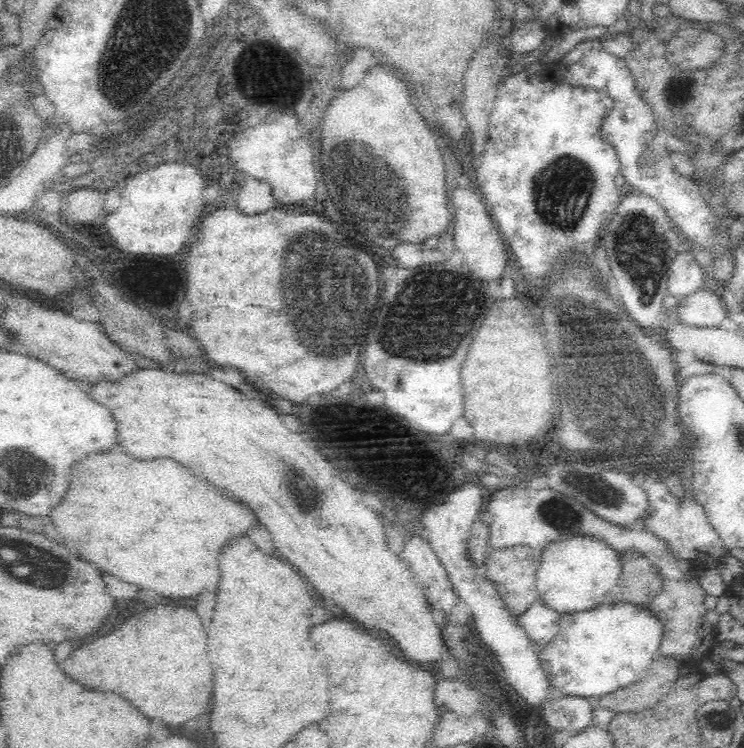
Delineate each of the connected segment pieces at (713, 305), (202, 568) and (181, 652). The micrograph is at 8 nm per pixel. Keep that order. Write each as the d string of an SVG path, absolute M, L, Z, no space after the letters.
M703 287L678 298L676 306L684 326L719 326L727 312L722 296Z
M110 450L90 454L82 464L76 464L66 494L60 498L58 506L50 510L50 520L54 520L54 524L58 524L58 532L74 540L74 544L78 544L78 552L82 552L86 560L94 560L100 570L108 570L124 582L140 588L184 598L194 596L204 588L216 592L220 580L216 564L218 548L226 536L244 532L254 522L254 514L245 504L216 494L216 488L210 482L196 478L176 460L136 460Z
M158 604L158 608L146 608L146 612L130 612L106 634L88 638L62 662L62 668L76 680L94 684L94 688L122 692L144 716L182 724L204 714L210 706L214 678L206 638L208 634L194 608Z

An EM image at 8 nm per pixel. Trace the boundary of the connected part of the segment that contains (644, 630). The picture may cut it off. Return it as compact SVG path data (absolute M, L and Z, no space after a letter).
M608 598L600 604L596 604L590 610L582 612L570 612L562 614L558 634L541 646L538 652L539 668L549 683L553 694L562 696L600 696L614 692L618 688L624 688L626 684L641 681L651 664L658 655L661 640L665 631L664 623L660 616L656 616L648 606L634 604L633 601L624 602L616 600L612 602Z

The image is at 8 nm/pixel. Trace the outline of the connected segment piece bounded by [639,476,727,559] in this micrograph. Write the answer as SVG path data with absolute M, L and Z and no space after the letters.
M645 476L639 483L645 488L644 492L649 492L650 505L653 508L650 511L649 523L646 523L645 526L660 538L667 540L673 553L677 554L678 558L692 559L692 554L694 554L696 548L706 552L706 556L720 557L722 554L727 554L727 550L722 546L718 533L710 524L703 506L699 505L694 498L690 500L686 496L686 498L679 501L676 497L671 497L666 486L662 482L654 480L654 476Z

